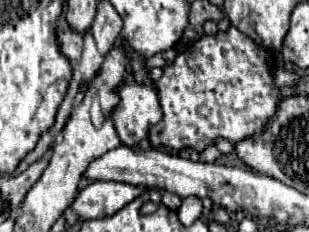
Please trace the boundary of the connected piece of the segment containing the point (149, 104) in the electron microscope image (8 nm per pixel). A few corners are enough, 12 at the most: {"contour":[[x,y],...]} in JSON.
{"contour":[[126,84],[112,120],[124,146],[162,120],[156,92]]}

